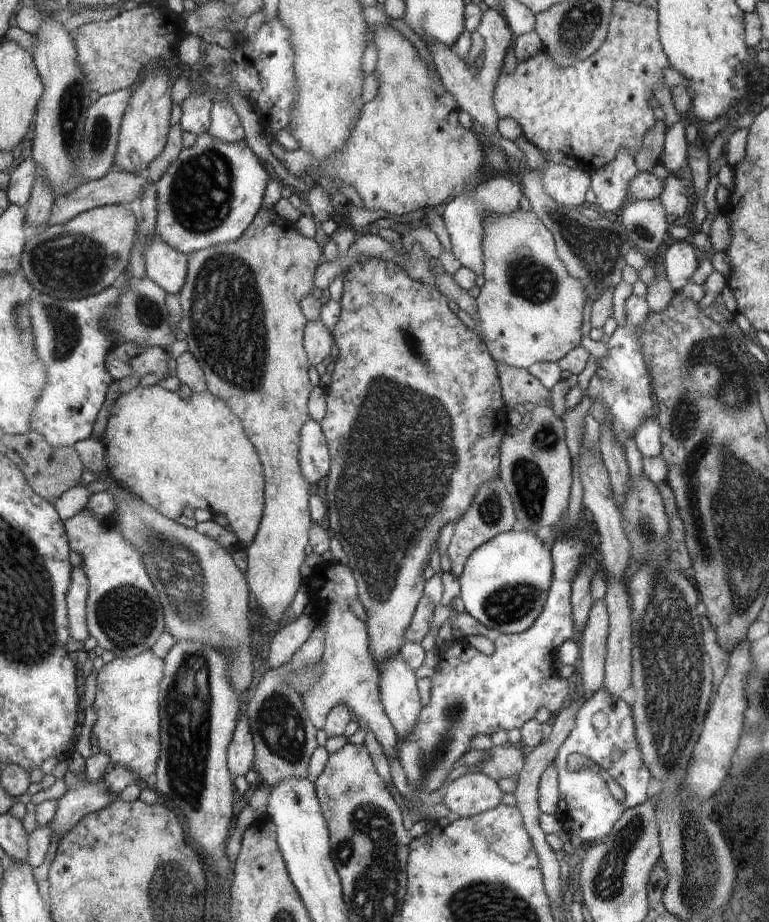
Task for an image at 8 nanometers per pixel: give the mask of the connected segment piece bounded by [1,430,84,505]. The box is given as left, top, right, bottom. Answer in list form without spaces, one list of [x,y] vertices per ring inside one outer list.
[[[32,430],[25,435],[9,435],[4,433],[1,441],[7,448],[5,455],[20,469],[28,486],[51,505],[66,490],[82,484],[80,476],[84,466],[73,446],[52,446],[42,435]]]

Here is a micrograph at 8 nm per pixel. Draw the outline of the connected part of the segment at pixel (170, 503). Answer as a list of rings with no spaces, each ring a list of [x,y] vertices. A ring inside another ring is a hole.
[[[160,385],[137,386],[134,389],[120,393],[112,404],[110,417],[106,424],[104,436],[99,439],[105,450],[105,466],[110,478],[120,484],[124,490],[142,499],[146,504],[153,506],[162,516],[169,519],[178,518],[182,515],[185,506],[190,508],[202,508],[209,510],[212,514],[224,514],[229,520],[230,530],[239,538],[239,548],[244,551],[254,542],[259,522],[263,513],[264,502],[264,475],[263,466],[257,457],[255,448],[244,434],[244,429],[240,424],[239,418],[228,408],[228,405],[219,398],[216,398],[210,391],[203,393],[193,393],[191,400],[182,399],[177,393],[164,389]]]

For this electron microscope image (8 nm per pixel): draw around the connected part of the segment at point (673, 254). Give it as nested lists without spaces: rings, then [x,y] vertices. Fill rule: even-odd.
[[[689,239],[671,242],[664,254],[663,263],[674,292],[688,284],[688,280],[699,268],[696,252]]]

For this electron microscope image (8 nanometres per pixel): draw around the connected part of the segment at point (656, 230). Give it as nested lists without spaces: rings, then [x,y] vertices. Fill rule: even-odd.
[[[660,197],[629,200],[616,218],[624,225],[633,247],[654,257],[656,249],[668,240],[669,221]]]

